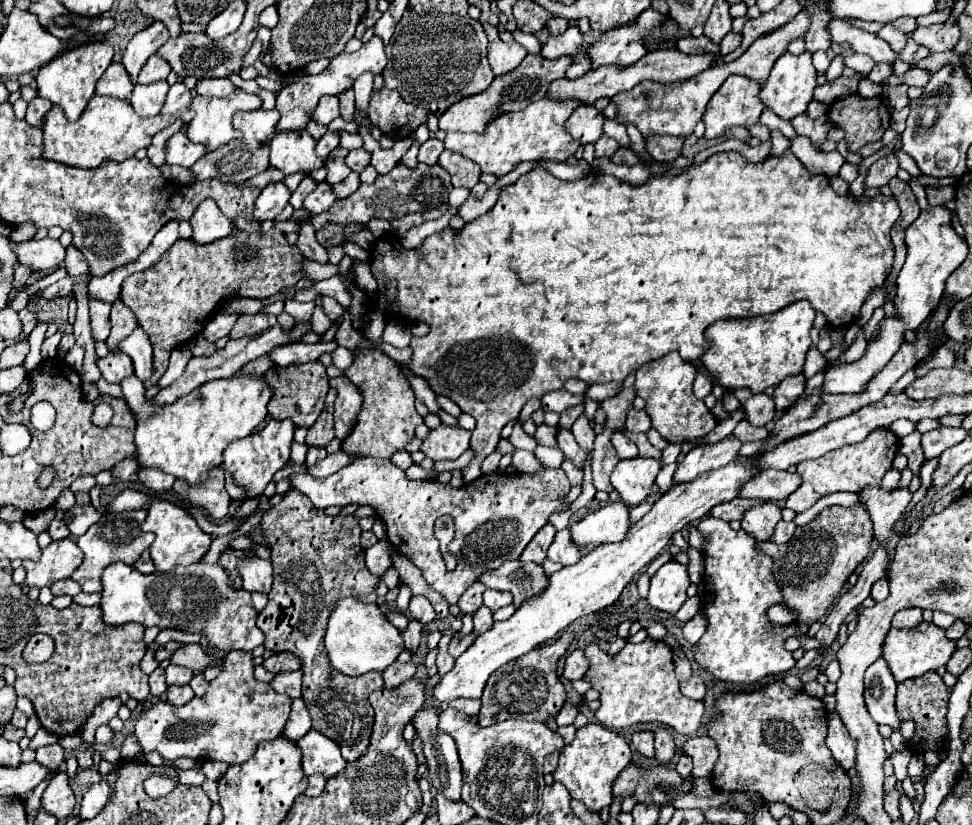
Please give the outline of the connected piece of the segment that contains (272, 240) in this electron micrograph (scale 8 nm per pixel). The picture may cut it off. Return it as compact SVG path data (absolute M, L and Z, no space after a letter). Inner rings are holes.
M279 230L269 232L241 232L241 244L233 236L225 236L211 244L195 244L193 240L177 240L161 258L157 264L149 266L147 270L135 272L129 278L123 280L123 302L135 312L139 326L149 334L149 342L153 346L153 358L155 358L155 374L145 382L145 390L159 382L159 378L165 374L171 350L177 346L185 346L191 342L197 332L201 332L207 324L207 320L215 314L215 310L233 300L233 298L257 298L265 300L279 292L285 292L297 284L297 280L303 278L303 254L299 254L299 248L295 244L289 244Z

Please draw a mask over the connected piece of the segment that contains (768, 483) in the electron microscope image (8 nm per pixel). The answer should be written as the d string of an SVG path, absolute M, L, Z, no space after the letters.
M763 470L755 480L743 484L743 498L765 498L783 502L795 488L801 486L801 476L787 470Z

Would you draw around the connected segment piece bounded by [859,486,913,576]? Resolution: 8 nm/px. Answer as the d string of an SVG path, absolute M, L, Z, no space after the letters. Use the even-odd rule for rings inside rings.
M865 486L859 492L859 498L867 506L871 520L873 520L875 540L879 542L879 546L885 546L889 550L889 562L885 568L885 576L889 574L889 566L895 558L895 546L899 542L899 534L895 534L893 524L901 518L911 496L913 494L907 488L883 490L881 486Z

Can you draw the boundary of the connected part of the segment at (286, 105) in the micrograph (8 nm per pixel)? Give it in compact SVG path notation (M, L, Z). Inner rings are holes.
M371 38L371 42L363 44L361 50L353 52L353 54L339 54L331 60L331 64L317 76L305 76L293 84L287 84L279 94L277 94L277 110L281 112L281 120L277 124L277 132L285 132L285 130L303 130L309 122L309 114L315 108L315 104L319 102L321 96L327 94L341 94L343 90L351 88L355 78L363 72L371 72L371 74L379 74L383 72L387 64L385 58L385 48L383 42L379 42L379 38Z

